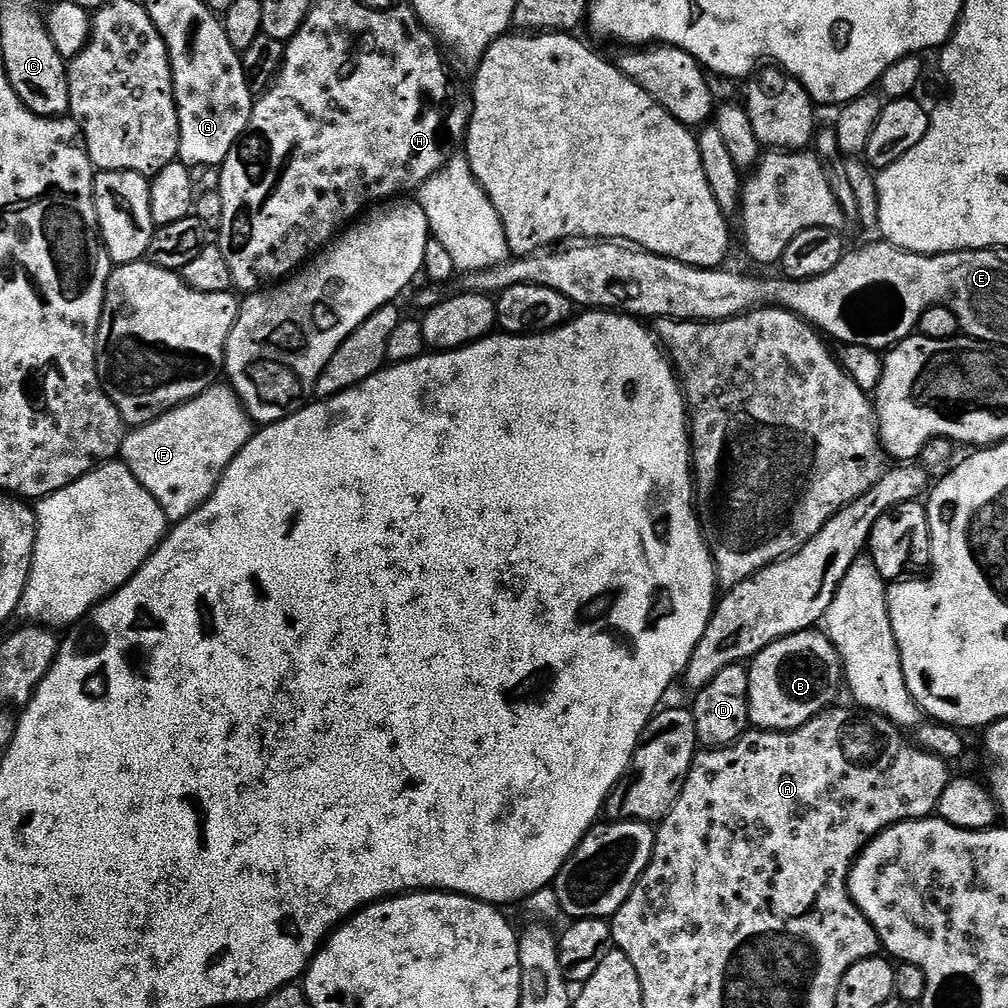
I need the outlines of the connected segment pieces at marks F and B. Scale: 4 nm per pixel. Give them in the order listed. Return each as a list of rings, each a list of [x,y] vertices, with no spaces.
[[[213,386],[205,390],[202,394],[198,394],[192,400],[188,400],[185,404],[179,404],[174,410],[170,410],[166,414],[162,414],[154,422],[149,424],[141,424],[133,427],[131,431],[125,435],[123,442],[120,443],[119,459],[130,470],[130,474],[134,474],[134,478],[138,478],[138,482],[143,486],[148,493],[154,498],[154,502],[158,502],[158,506],[162,508],[162,514],[166,514],[169,525],[175,526],[180,521],[185,520],[190,514],[194,514],[194,510],[198,510],[208,501],[214,494],[216,483],[222,478],[222,474],[230,466],[232,459],[246,446],[246,442],[254,435],[253,421],[248,419],[248,413],[245,412],[240,399],[237,398],[231,387]]]
[[[809,630],[776,640],[770,647],[764,648],[758,655],[753,656],[750,661],[750,667],[748,668],[748,719],[757,729],[765,732],[792,732],[796,728],[801,728],[806,722],[810,722],[815,716],[819,716],[821,712],[829,711],[833,707],[834,701],[832,699],[835,698],[836,692],[832,689],[832,683],[836,679],[839,681],[841,676],[842,665],[840,663],[840,656],[837,654],[831,640],[828,639],[823,631]]]

